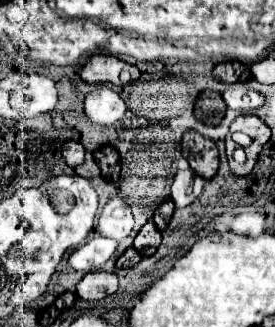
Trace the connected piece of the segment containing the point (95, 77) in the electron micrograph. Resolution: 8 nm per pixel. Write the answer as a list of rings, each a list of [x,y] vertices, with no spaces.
[[[93,56],[79,74],[89,84],[109,84],[109,86],[125,86],[135,82],[141,72],[137,66],[127,64],[115,56]]]

